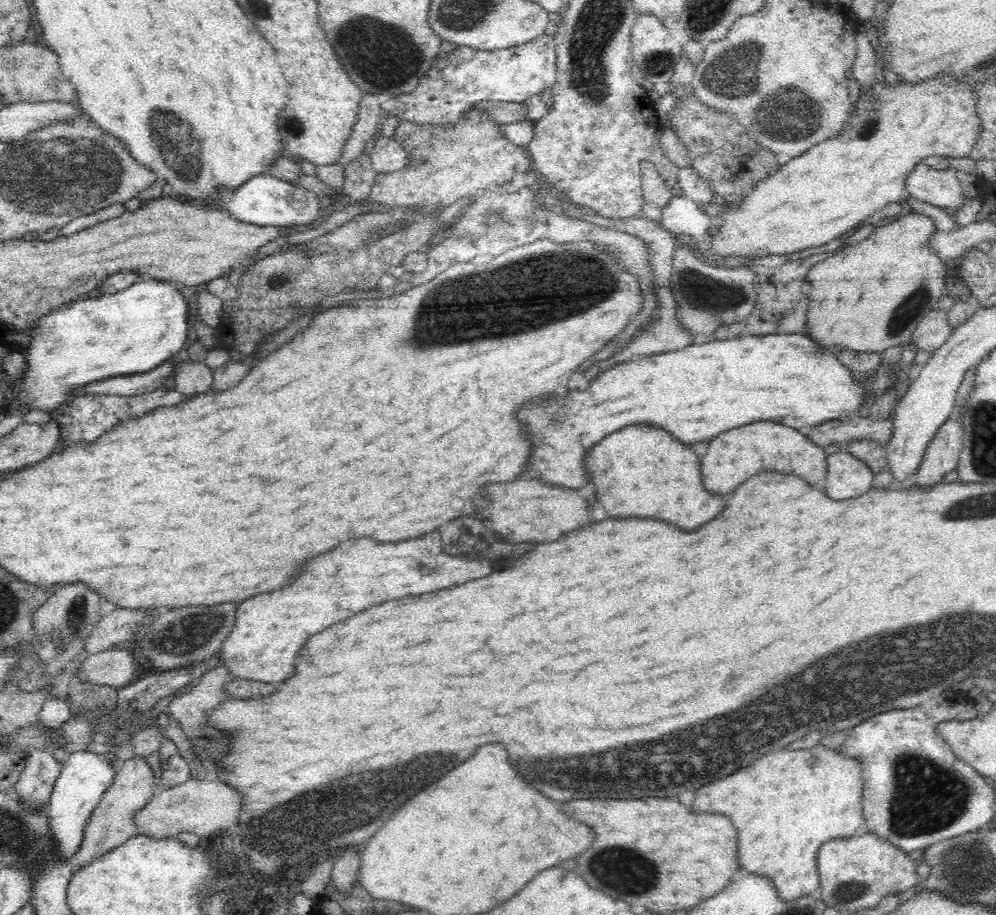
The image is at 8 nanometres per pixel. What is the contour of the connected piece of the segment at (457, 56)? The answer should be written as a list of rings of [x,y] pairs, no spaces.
[[[546,33],[536,36],[534,40],[500,50],[480,50],[460,45],[452,52],[443,55],[443,60],[436,61],[432,68],[422,76],[420,84],[408,94],[398,94],[381,104],[386,116],[397,116],[400,121],[416,124],[456,124],[464,118],[468,110],[473,109],[478,102],[521,102],[524,103],[530,96],[541,95],[549,91],[556,82],[557,54],[555,53],[555,37]]]

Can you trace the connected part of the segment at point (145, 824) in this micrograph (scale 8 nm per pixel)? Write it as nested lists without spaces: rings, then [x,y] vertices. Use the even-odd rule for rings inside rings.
[[[194,778],[186,779],[184,782],[180,784],[174,785],[173,787],[167,789],[158,789],[155,793],[155,796],[152,798],[152,801],[141,811],[136,813],[134,816],[134,823],[136,823],[136,827],[138,827],[138,834],[140,835],[148,835],[150,837],[154,837],[156,839],[161,839],[164,837],[176,837],[180,832],[194,832],[203,840],[211,837],[219,837],[220,832],[226,832],[228,828],[232,828],[232,826],[238,826],[238,820],[240,820],[240,814],[242,814],[242,794],[238,792],[238,790],[234,790],[234,788],[230,788],[226,782],[222,782],[222,780],[218,780],[218,782],[214,782],[214,778],[208,778],[203,780],[197,780]]]

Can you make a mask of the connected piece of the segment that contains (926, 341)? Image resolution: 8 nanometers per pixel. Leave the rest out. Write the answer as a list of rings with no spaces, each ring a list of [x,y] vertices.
[[[932,309],[918,324],[910,342],[918,346],[919,350],[933,353],[950,338],[952,332],[947,311]]]

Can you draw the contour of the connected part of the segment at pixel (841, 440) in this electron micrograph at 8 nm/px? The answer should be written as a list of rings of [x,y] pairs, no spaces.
[[[854,414],[840,420],[828,420],[802,431],[810,441],[818,443],[823,449],[829,444],[846,445],[856,439],[876,441],[886,447],[892,438],[892,417],[874,420],[869,416]]]

